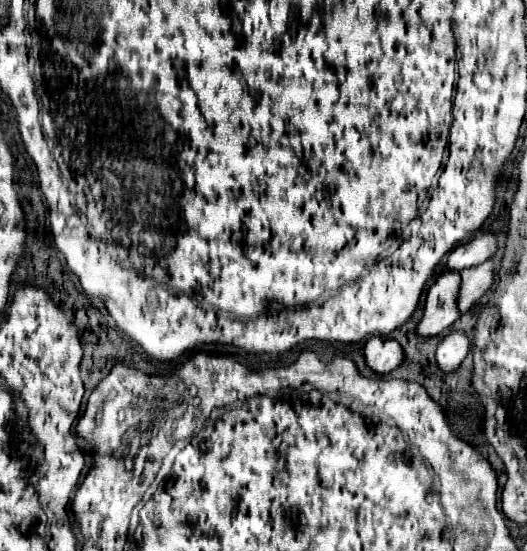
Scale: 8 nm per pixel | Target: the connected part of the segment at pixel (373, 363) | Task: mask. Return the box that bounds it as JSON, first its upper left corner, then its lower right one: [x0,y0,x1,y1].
[364,338,404,374]

